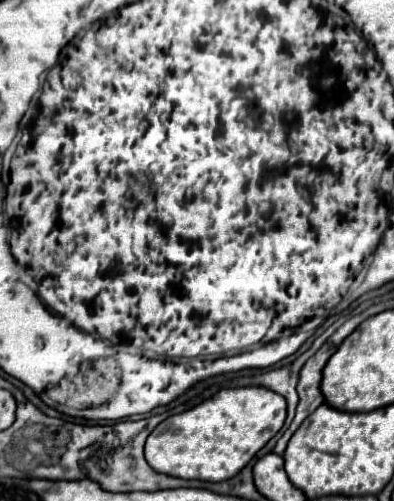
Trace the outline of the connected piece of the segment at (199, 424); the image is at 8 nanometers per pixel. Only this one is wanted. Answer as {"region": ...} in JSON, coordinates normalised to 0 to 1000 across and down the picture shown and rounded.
{"region":[[[657,770],[561,778],[515,806],[414,838],[368,882],[368,918],[404,946],[464,958],[566,962],[607,946],[718,854],[718,842],[723,794],[708,786]]]}

